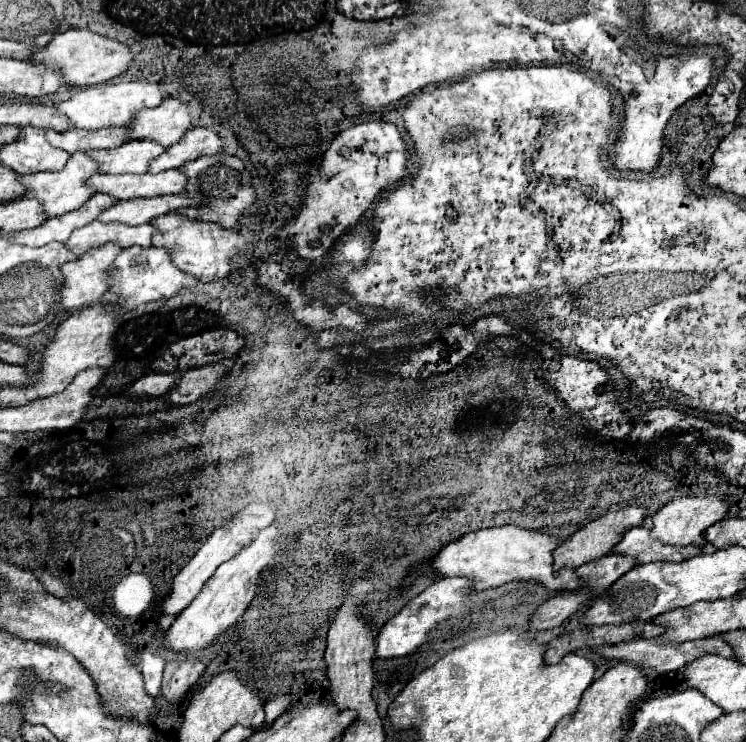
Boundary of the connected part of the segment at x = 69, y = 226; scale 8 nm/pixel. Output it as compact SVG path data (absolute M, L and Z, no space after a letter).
M94 194L88 200L88 204L82 204L78 210L68 212L64 216L48 218L48 222L42 224L40 228L16 234L16 242L18 244L28 244L28 246L44 246L44 244L50 244L50 242L66 242L76 228L82 228L82 226L90 224L92 220L96 220L100 216L100 212L108 210L116 202L118 200L114 196Z

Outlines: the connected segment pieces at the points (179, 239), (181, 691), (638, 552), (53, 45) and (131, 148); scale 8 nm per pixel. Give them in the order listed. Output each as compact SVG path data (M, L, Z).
M168 214L152 220L152 224L160 228L160 232L152 240L152 246L166 246L172 254L174 264L182 272L192 274L202 282L222 280L230 276L230 266L238 260L238 256L244 256L248 252L248 242L244 240L244 236L240 236L236 230L222 228L214 222L200 222L180 214Z
M204 660L194 662L168 662L162 678L162 696L168 700L180 700L202 676L206 668Z
M638 526L638 528L632 528L624 534L622 542L616 544L614 552L618 554L628 554L632 556L638 564L648 564L648 562L656 562L656 560L668 560L668 562L682 562L682 560L688 560L692 556L700 556L700 554L706 554L708 550L706 548L700 548L700 546L670 546L670 544L664 544L660 540L652 540L652 534L648 528L644 526Z
M68 30L56 34L50 44L44 50L36 52L30 60L60 68L64 74L64 82L70 86L96 86L116 76L122 76L134 64L134 54L128 44L114 38L106 38L90 30Z
M132 140L112 150L90 150L88 156L98 162L106 174L146 174L150 160L160 156L166 148L152 140Z

